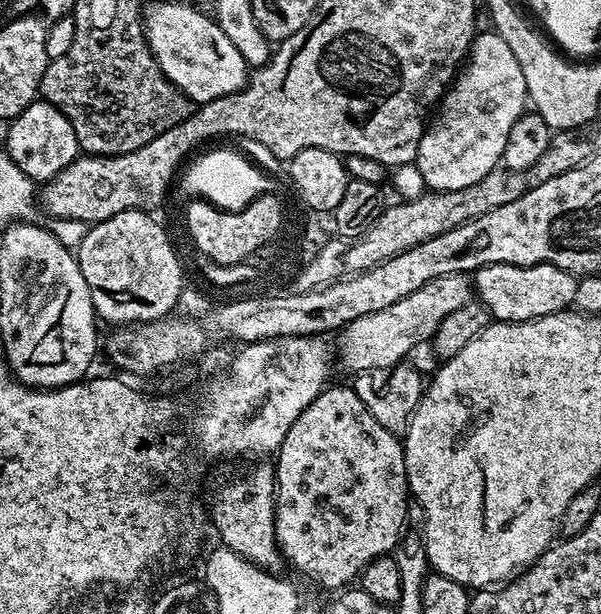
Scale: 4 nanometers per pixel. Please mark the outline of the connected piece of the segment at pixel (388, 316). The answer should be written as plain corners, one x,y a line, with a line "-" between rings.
454,271
441,277
433,277
433,281
429,281
421,289
409,293
409,297
401,297
401,301
393,301
393,305
389,305
385,309
377,309
377,313
365,313
361,317
357,317
357,321
342,328
337,335
339,338
338,362
340,359
344,369
351,371
350,373
394,367
395,364
402,363
408,358
413,345
431,340
437,333
437,325
441,325
441,321
445,321
445,317
449,317
449,313
461,309
461,305
472,302
472,299
473,283
464,272

